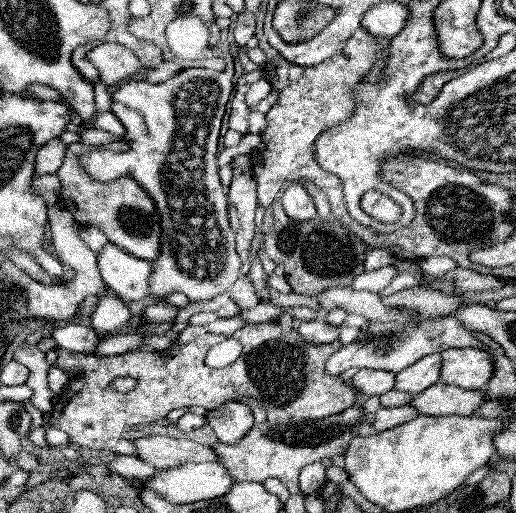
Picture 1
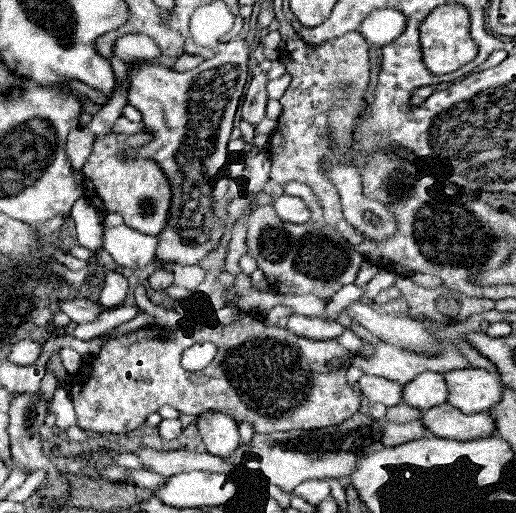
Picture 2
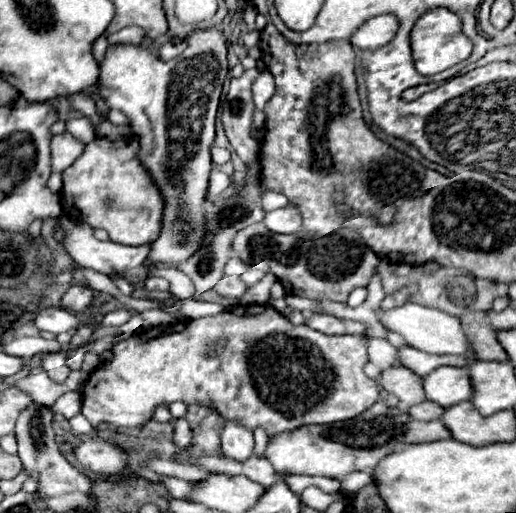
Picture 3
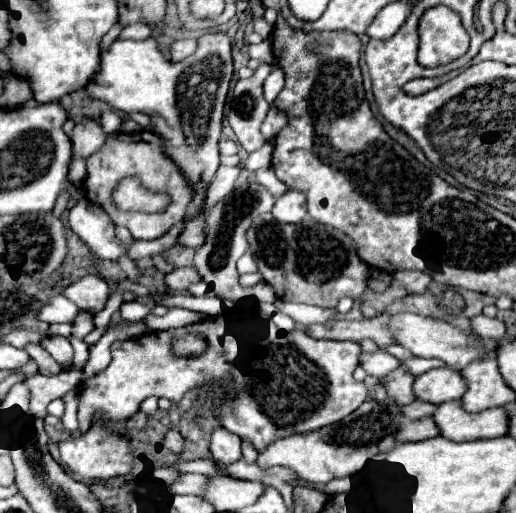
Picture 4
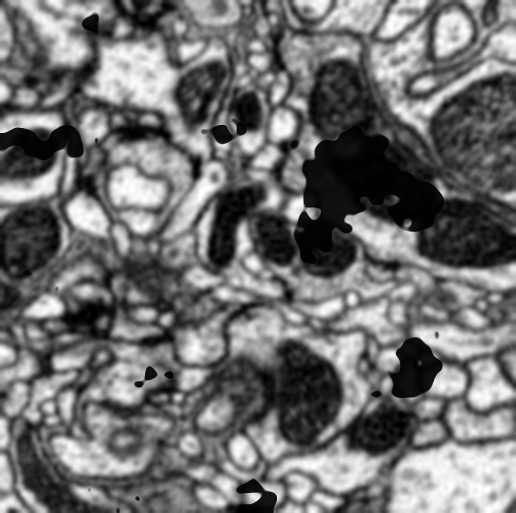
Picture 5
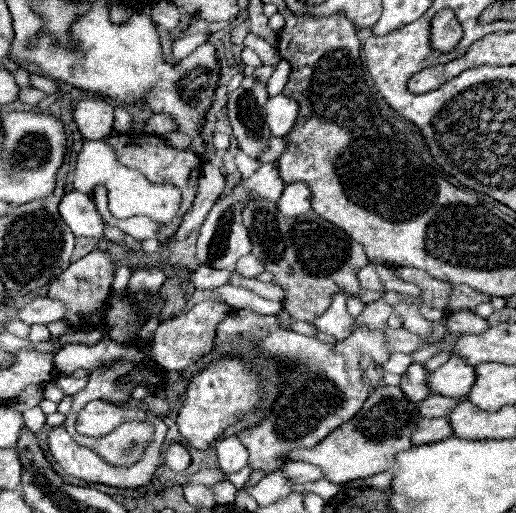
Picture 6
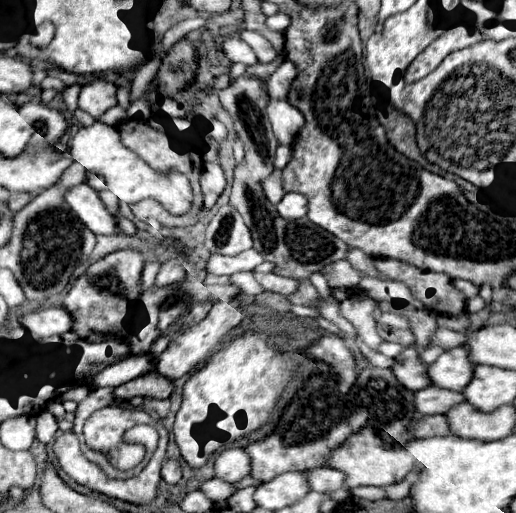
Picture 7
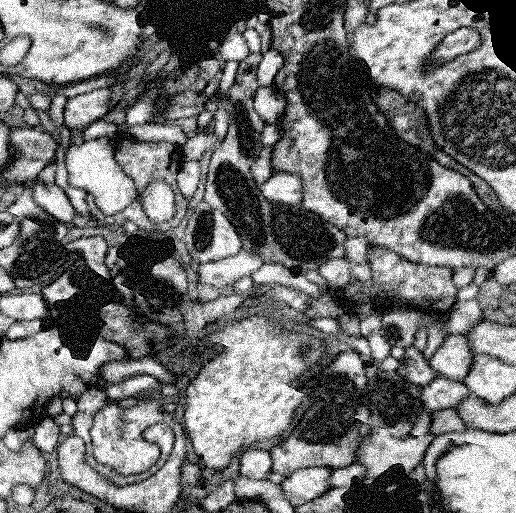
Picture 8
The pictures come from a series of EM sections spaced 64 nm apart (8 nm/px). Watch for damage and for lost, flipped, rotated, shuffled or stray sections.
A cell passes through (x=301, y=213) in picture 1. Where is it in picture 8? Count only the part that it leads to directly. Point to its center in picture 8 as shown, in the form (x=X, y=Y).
(x=285, y=189)

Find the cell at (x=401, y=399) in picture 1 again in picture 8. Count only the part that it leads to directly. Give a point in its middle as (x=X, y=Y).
(x=445, y=393)

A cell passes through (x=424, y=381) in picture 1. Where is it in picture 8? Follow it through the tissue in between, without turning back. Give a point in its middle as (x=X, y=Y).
(x=453, y=362)

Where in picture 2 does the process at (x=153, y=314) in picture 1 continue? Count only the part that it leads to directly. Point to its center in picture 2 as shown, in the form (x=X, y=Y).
(x=162, y=279)

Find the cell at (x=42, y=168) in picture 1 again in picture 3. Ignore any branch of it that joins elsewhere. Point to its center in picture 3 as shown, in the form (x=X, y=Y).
(x=65, y=151)

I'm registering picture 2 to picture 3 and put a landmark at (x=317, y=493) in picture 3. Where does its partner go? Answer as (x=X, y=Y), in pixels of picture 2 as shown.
(x=305, y=502)

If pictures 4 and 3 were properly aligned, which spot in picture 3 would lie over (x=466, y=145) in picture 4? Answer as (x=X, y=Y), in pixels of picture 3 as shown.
(x=465, y=139)

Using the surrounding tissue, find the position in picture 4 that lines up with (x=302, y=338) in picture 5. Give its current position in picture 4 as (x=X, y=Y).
(x=295, y=344)

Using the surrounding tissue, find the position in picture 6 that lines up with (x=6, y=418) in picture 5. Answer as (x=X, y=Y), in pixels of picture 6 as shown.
(x=10, y=418)

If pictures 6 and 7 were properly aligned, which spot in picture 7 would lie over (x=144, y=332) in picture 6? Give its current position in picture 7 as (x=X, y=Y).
(x=160, y=339)

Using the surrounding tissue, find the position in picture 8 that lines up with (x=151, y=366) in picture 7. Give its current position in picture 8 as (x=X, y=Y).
(x=150, y=368)

